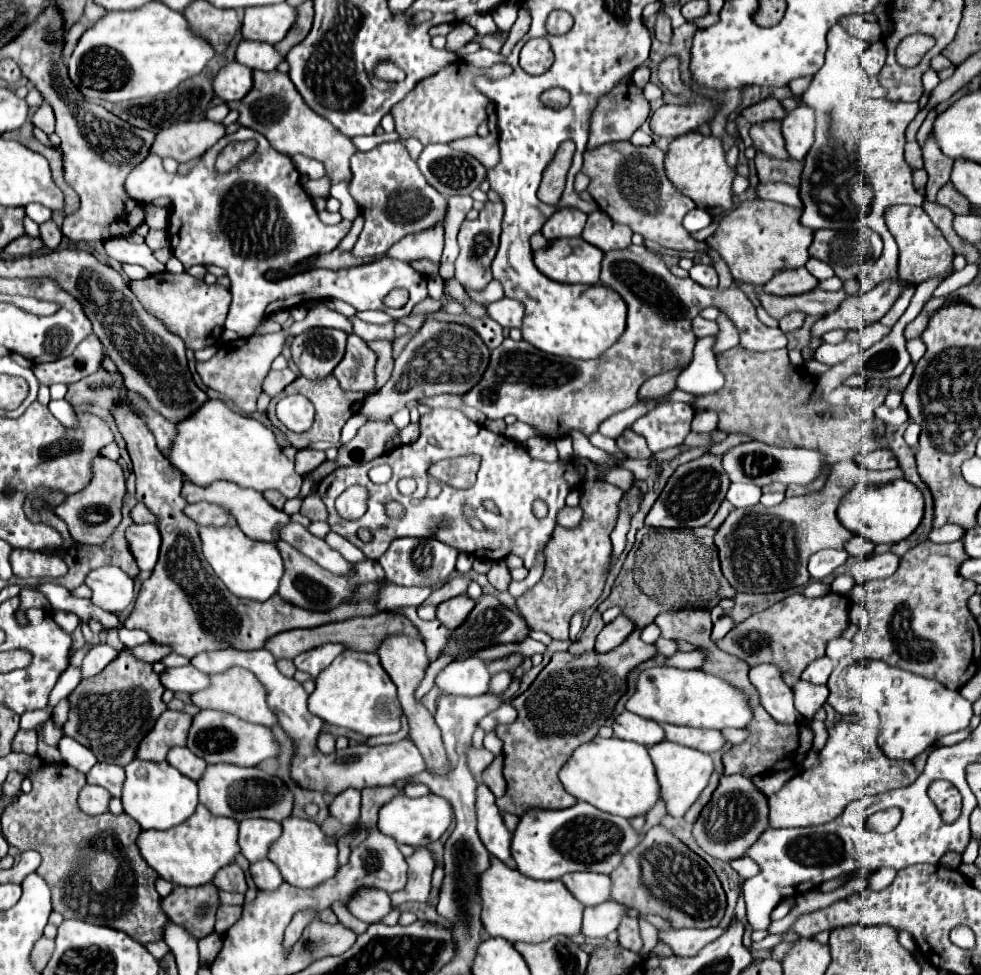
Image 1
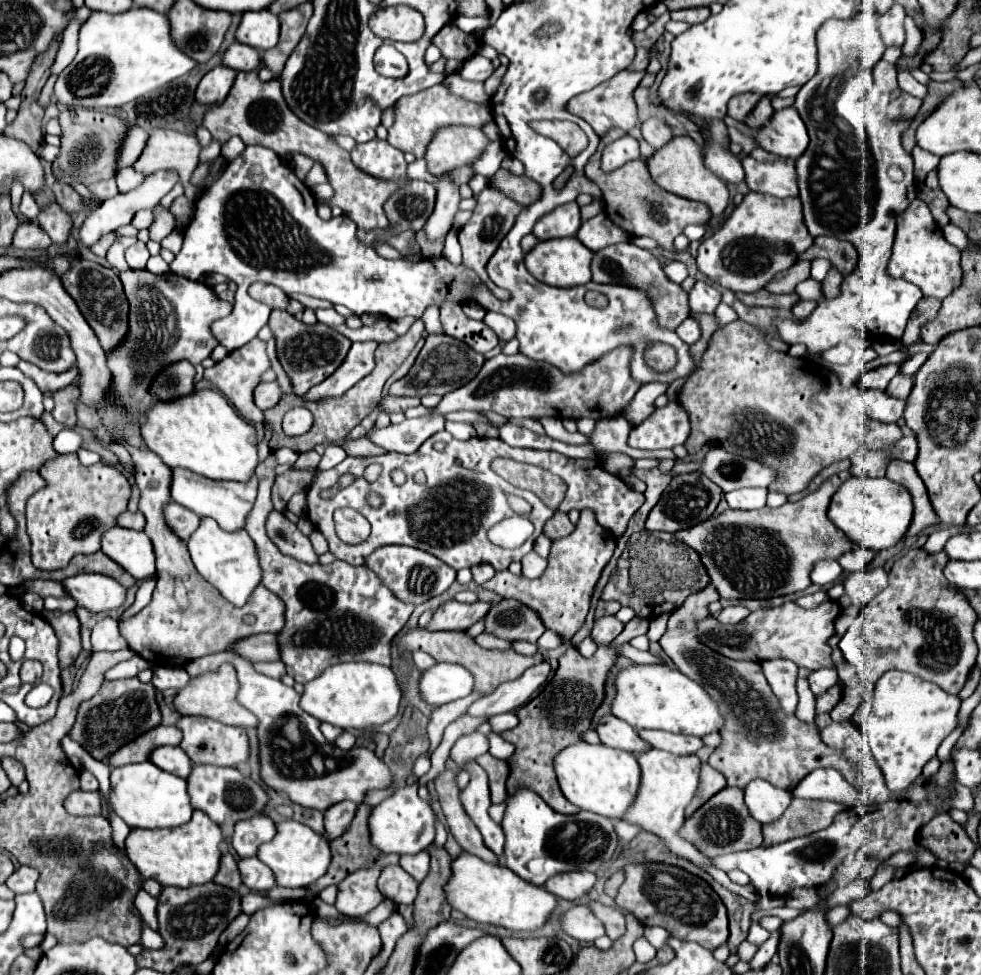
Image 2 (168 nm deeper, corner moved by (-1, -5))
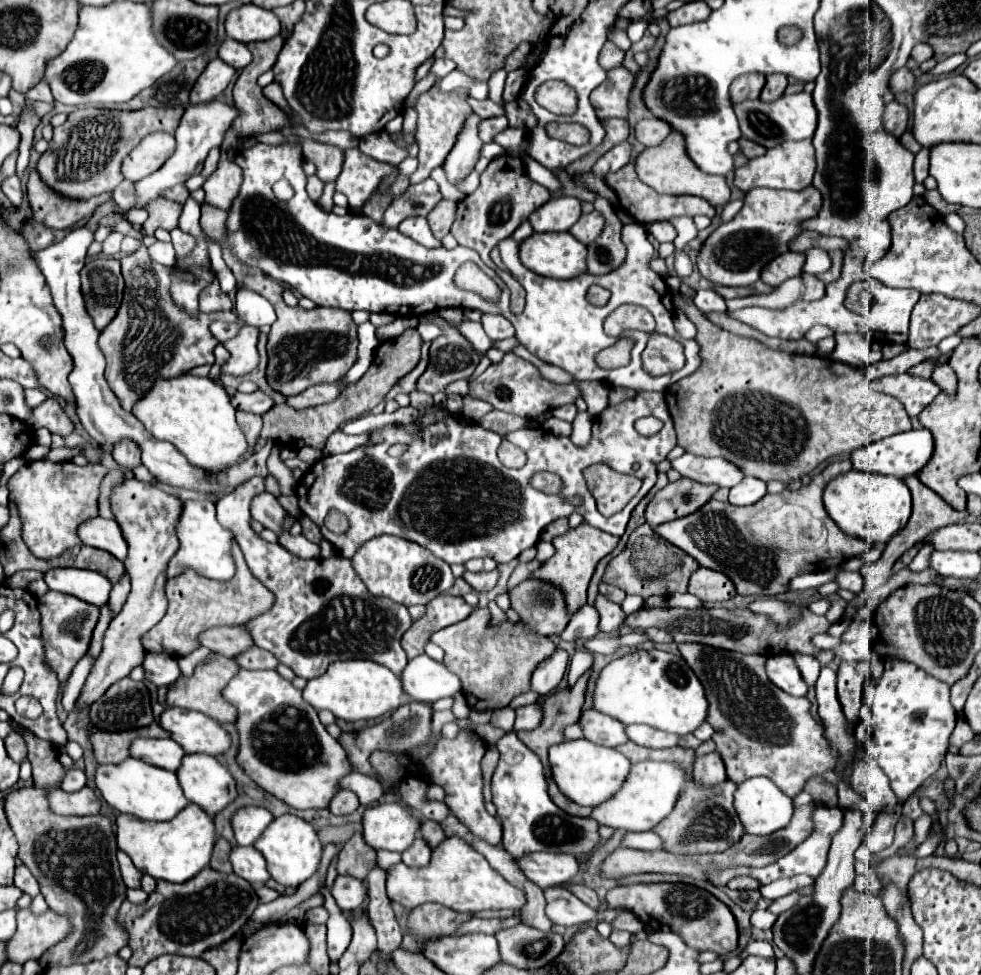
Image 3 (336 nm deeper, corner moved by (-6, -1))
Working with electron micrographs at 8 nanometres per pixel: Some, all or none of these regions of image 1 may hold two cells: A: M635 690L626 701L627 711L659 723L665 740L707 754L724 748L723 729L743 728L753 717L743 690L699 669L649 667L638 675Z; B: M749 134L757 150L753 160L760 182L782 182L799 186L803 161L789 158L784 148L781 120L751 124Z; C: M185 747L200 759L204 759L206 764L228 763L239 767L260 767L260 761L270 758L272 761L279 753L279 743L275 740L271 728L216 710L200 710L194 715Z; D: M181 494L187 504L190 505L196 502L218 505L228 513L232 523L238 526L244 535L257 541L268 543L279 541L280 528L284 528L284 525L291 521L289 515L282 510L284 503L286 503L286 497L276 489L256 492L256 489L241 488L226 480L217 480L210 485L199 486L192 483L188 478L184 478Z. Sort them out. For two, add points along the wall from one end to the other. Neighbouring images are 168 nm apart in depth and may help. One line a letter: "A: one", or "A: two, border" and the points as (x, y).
A: two, border (660, 724), (667, 722), (700, 728), (714, 728), (721, 732)
B: two, border (757, 151), (763, 151), (777, 159), (789, 158)
C: one
D: two, border (263, 492), (262, 495), (275, 508), (281, 510)

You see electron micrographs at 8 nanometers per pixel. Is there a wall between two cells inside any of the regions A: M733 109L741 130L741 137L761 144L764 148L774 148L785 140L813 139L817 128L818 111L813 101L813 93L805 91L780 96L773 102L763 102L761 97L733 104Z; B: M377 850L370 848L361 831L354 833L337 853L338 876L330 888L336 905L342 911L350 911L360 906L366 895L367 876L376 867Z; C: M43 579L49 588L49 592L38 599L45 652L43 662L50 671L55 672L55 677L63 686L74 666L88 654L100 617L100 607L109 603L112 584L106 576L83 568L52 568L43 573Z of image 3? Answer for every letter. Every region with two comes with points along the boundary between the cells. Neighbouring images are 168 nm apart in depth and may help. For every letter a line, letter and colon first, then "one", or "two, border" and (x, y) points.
A: one
B: two, border (339, 875), (346, 874), (365, 882)
C: two, border (49, 590), (54, 589), (68, 593), (99, 607)

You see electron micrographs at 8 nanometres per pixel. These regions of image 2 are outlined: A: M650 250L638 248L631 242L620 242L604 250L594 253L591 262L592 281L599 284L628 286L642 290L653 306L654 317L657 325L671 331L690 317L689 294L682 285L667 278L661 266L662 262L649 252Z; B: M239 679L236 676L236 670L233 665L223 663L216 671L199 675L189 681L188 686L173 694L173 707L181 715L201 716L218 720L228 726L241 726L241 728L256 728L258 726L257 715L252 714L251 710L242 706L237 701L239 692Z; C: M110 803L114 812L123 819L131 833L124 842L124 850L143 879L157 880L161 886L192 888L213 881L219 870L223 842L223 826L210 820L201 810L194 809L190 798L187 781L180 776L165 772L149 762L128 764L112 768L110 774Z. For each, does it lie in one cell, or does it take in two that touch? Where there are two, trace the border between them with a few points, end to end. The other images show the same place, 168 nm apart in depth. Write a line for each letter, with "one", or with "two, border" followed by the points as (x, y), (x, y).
A: one
B: one
C: two, border (194, 809), (187, 821), (175, 827), (155, 829), (133, 827), (131, 829)

